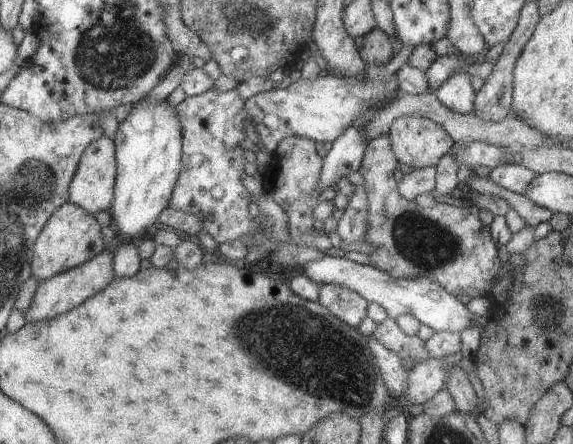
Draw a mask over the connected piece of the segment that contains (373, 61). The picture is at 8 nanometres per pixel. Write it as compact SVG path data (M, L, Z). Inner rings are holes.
M376 26L353 42L366 65L385 65L394 55L388 36Z

